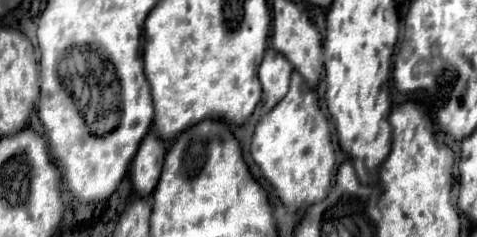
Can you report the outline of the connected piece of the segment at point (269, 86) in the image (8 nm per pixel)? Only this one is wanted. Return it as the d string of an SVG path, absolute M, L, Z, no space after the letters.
M265 51L265 57L259 65L259 81L263 87L263 105L265 109L271 109L289 87L289 75L291 75L289 63L277 55L277 51Z

